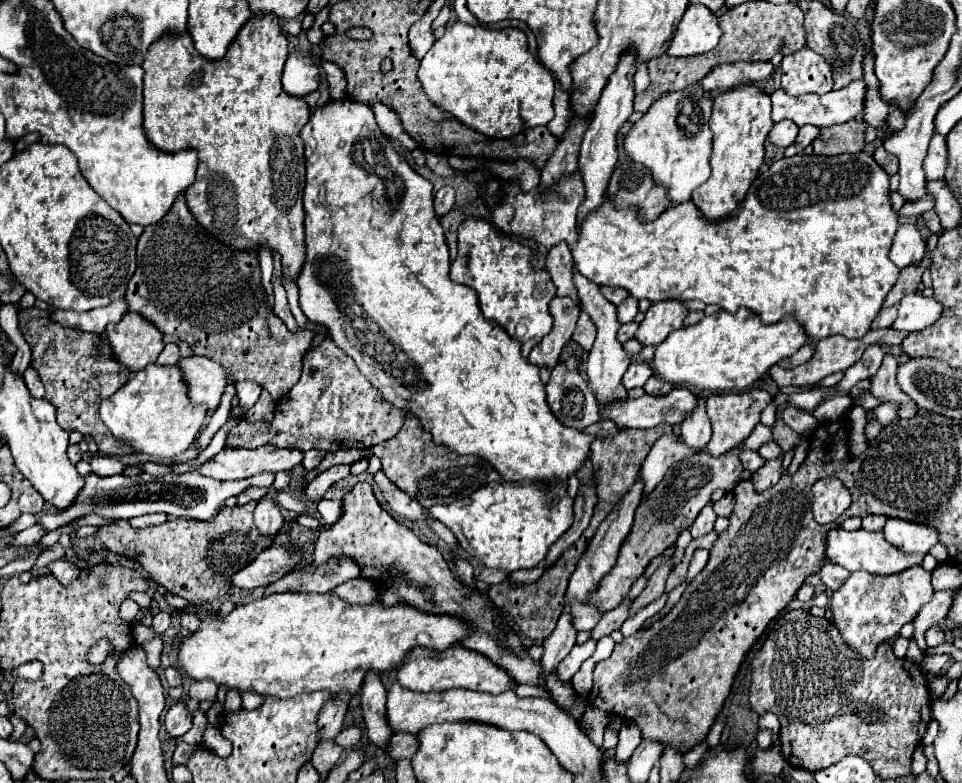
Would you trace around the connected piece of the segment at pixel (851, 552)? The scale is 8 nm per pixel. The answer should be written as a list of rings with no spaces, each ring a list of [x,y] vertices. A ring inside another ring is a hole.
[[[833,529],[829,531],[827,535],[827,559],[831,563],[837,563],[849,571],[867,571],[871,575],[893,575],[893,573],[901,573],[909,567],[915,567],[915,565],[921,565],[923,561],[923,553],[905,553],[901,549],[895,549],[883,535],[883,531],[865,531],[865,529],[859,529],[859,531],[843,531],[843,529]]]

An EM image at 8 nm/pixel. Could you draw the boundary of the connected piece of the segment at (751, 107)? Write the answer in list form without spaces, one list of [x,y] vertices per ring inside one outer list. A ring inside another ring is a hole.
[[[739,85],[737,89],[723,91],[713,99],[713,115],[709,121],[713,131],[713,155],[711,155],[711,177],[695,189],[691,201],[709,219],[729,217],[733,209],[743,201],[749,185],[757,177],[763,163],[763,143],[767,139],[771,121],[771,97],[755,85]]]

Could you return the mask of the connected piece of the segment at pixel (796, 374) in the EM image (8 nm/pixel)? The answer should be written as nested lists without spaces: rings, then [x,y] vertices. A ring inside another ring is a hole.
[[[877,329],[877,331],[867,331],[861,339],[847,339],[847,337],[827,337],[823,341],[819,341],[815,345],[815,357],[811,361],[807,361],[805,365],[793,367],[793,369],[783,369],[779,365],[773,365],[769,369],[769,377],[781,387],[781,385],[793,385],[793,387],[805,387],[805,385],[817,385],[823,377],[837,373],[837,371],[845,371],[849,369],[855,361],[861,359],[861,353],[873,345],[873,343],[887,343],[887,345],[901,345],[903,339],[907,337],[907,333],[899,333],[895,329]]]

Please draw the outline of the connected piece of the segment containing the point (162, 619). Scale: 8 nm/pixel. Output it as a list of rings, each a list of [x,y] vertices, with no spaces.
[[[159,611],[159,613],[153,617],[153,629],[155,629],[159,635],[165,633],[165,629],[169,627],[169,623],[171,623],[171,615],[169,615],[167,611]]]

